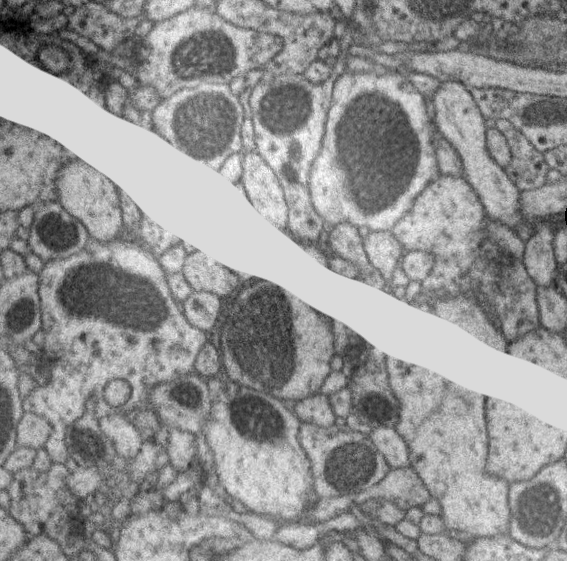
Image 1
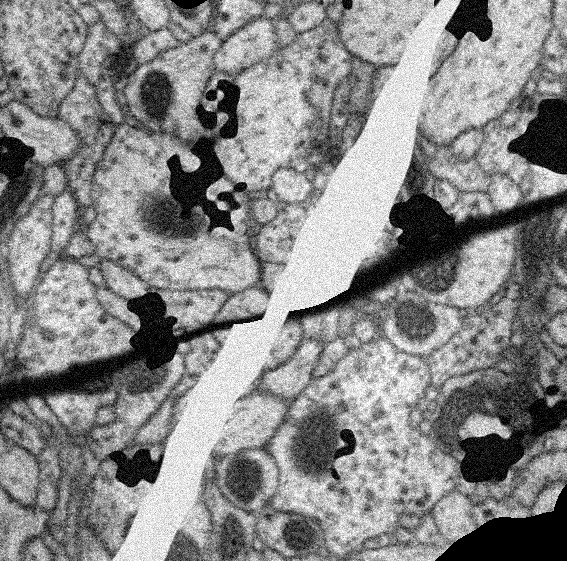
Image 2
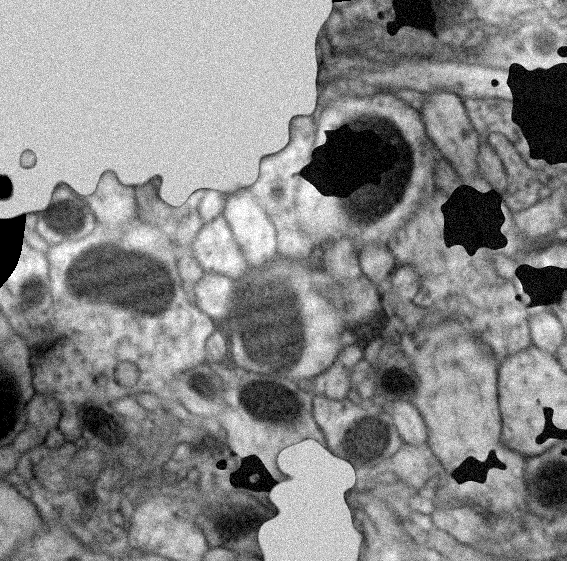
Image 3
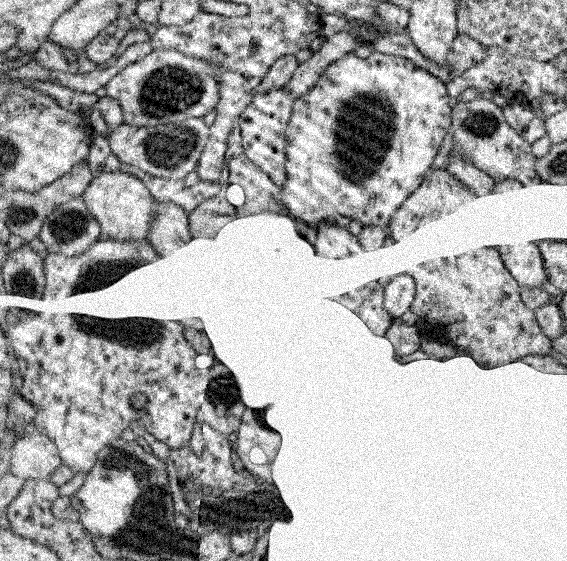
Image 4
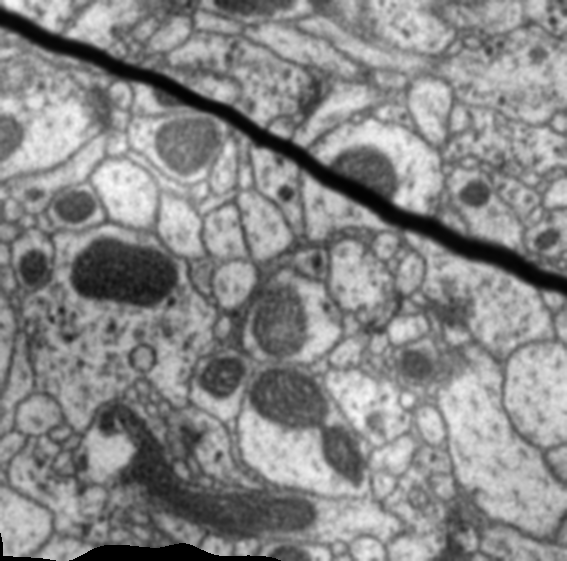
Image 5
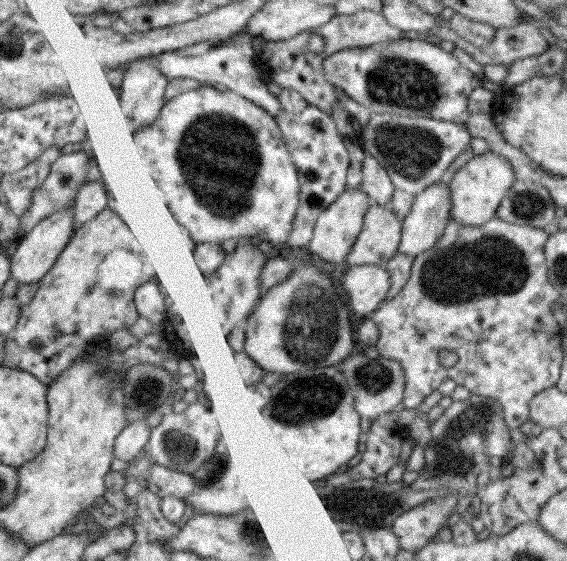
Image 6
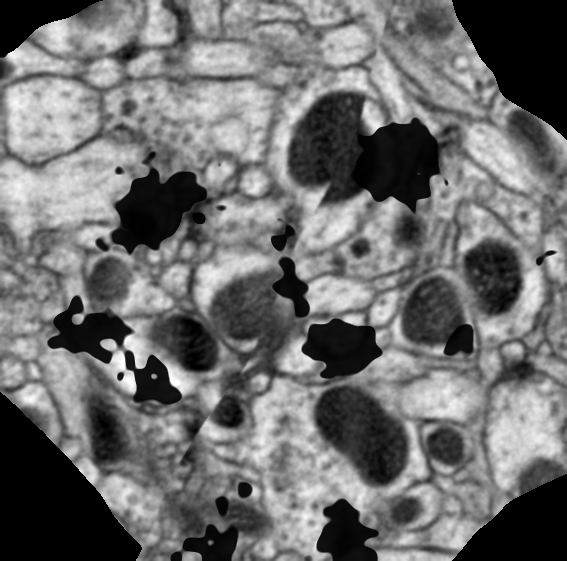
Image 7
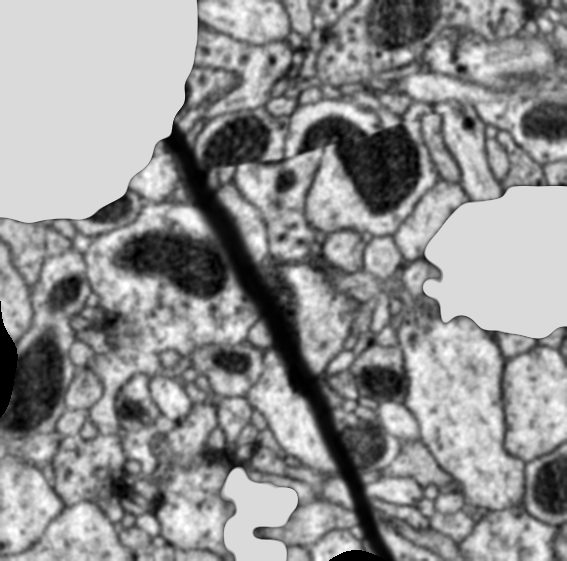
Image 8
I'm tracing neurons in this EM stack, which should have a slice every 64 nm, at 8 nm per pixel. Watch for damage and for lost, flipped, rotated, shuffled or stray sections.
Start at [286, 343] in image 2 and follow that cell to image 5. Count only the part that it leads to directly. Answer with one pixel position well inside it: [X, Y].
[225, 237]

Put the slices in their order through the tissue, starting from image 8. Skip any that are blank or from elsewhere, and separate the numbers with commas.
8, 1, 3, 7, 6, 5, 4, 2

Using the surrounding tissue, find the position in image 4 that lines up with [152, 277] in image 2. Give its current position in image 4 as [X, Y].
[297, 111]

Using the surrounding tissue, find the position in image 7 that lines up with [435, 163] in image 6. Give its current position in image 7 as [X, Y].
[433, 346]

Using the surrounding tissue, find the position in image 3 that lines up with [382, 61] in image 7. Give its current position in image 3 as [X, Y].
[425, 69]

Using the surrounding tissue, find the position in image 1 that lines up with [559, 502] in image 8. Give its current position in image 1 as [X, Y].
[539, 526]

